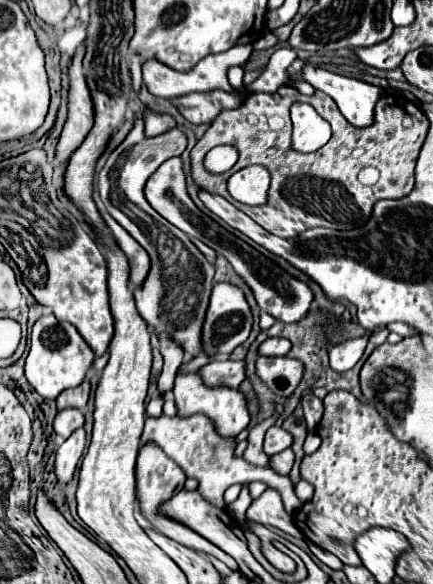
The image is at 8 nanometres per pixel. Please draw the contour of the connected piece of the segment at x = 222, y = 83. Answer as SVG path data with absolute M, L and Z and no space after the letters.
M235 46L233 50L225 52L225 54L211 54L209 58L203 58L197 66L193 66L193 70L189 72L177 72L173 68L167 68L165 64L161 62L145 62L143 64L143 82L147 86L147 90L153 94L153 96L159 96L159 98L177 98L177 96L185 96L189 92L205 92L205 90L213 90L213 88L221 88L225 92L231 92L231 86L227 82L227 71L231 66L235 64L241 64L245 62L249 56L251 56L253 48L251 46Z

